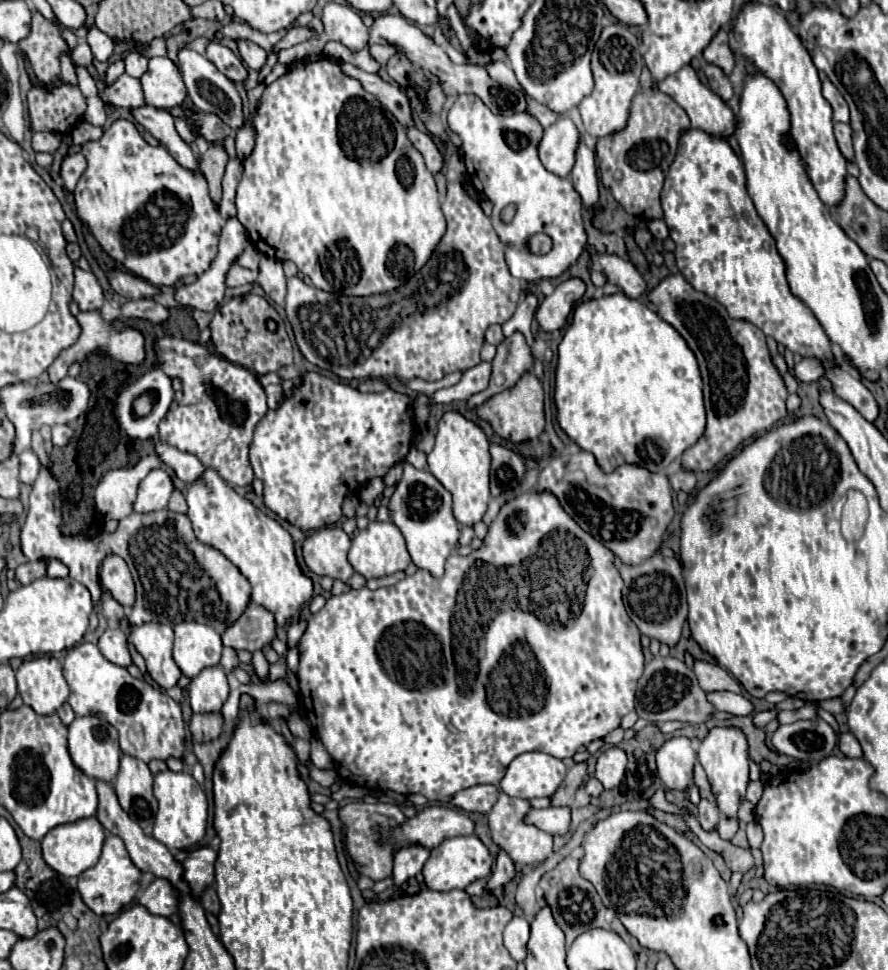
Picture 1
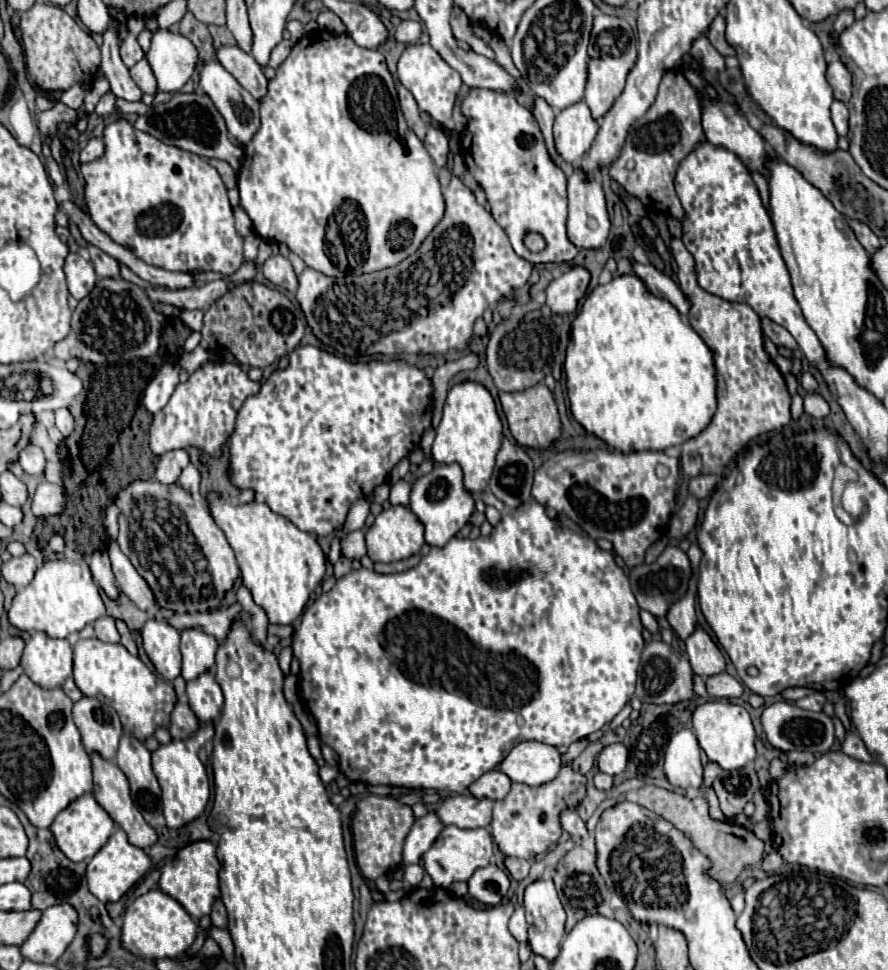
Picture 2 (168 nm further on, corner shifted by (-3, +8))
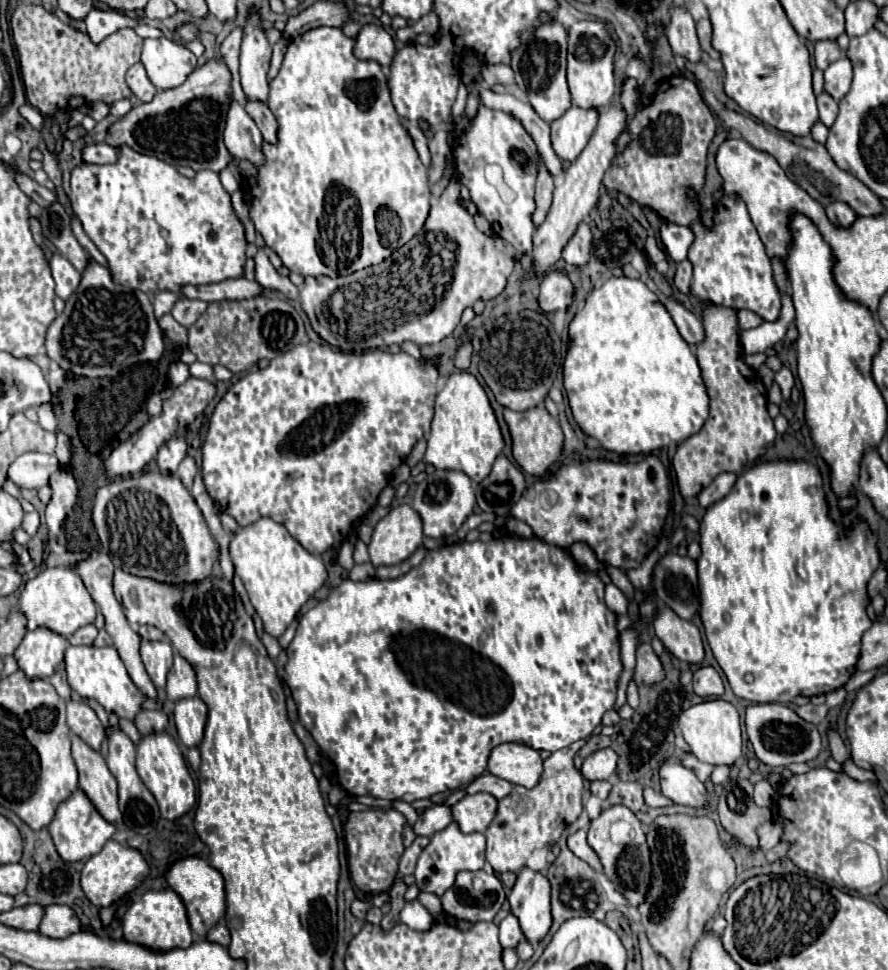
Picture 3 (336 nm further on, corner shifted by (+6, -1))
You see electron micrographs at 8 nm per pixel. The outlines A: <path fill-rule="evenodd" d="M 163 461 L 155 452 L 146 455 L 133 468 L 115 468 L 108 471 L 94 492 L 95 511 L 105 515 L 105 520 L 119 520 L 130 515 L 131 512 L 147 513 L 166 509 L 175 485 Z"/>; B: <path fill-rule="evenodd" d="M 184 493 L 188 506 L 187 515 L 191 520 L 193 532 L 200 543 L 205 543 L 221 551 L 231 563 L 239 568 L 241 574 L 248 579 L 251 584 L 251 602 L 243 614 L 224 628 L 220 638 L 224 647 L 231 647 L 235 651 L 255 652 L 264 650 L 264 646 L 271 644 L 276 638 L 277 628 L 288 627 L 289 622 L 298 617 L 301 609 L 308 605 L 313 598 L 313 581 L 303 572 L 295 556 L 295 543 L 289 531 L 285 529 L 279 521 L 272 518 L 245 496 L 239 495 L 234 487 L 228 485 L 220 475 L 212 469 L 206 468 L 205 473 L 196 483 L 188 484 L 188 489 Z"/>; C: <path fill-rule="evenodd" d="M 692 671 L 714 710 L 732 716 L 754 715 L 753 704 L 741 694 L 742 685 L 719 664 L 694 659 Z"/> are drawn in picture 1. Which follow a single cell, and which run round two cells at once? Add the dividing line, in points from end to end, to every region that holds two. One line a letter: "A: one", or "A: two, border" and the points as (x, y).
A: two, border (163, 467), (153, 468), (138, 483), (137, 493), (132, 506), (134, 511)
B: two, border (250, 604), (254, 603), (264, 606), (273, 615), (276, 628)
C: two, border (706, 693), (713, 690), (729, 690), (740, 694)

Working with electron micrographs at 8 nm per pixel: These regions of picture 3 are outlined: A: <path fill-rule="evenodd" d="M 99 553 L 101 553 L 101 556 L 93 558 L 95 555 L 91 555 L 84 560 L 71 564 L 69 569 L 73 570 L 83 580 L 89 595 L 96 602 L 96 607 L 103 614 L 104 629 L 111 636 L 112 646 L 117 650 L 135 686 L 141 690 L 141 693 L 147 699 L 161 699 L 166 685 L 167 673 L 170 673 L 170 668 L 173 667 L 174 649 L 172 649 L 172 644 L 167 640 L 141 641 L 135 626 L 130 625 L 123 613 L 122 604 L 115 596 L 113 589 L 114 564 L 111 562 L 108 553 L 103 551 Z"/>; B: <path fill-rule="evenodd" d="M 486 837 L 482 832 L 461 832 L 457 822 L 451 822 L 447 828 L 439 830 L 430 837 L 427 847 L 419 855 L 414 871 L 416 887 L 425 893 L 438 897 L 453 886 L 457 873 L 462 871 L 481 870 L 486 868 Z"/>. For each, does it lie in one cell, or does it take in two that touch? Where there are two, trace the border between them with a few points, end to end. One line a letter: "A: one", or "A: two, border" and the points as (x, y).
A: two, border (141, 641), (139, 645), (140, 660), (146, 674), (161, 695)
B: one

